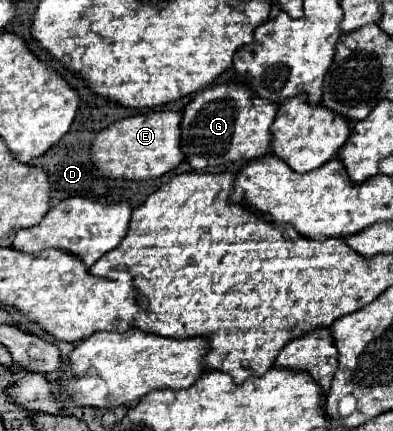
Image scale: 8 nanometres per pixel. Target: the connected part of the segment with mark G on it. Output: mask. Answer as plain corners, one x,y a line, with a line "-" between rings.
230,82
230,84
212,84
204,90
200,90
194,100
184,108
182,112
182,150
186,160
194,170
206,170
208,166
224,166
224,162
236,162
236,160
252,160
268,152
272,142
270,126
276,118
278,104
266,102
266,98
248,96
248,86
242,82

